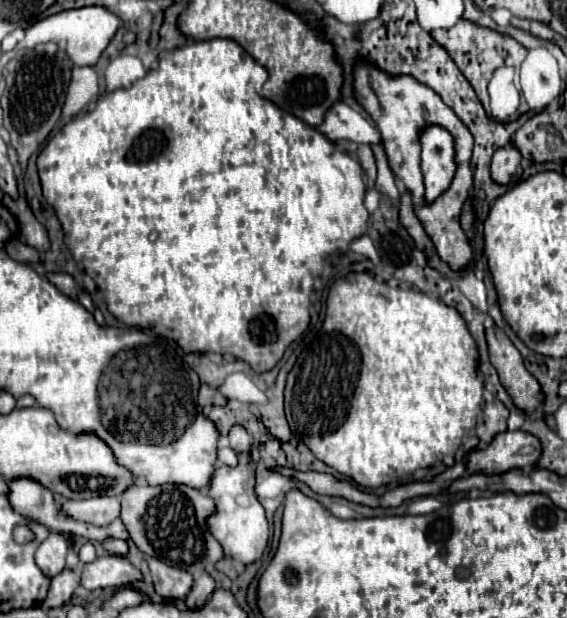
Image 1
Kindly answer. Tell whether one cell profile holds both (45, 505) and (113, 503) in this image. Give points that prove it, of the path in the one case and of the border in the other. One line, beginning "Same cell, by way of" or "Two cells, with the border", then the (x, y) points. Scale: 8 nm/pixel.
Two cells, with the border (60, 504), (60, 513), (81, 522), (94, 524), (95, 526), (107, 527), (111, 522), (120, 519)

